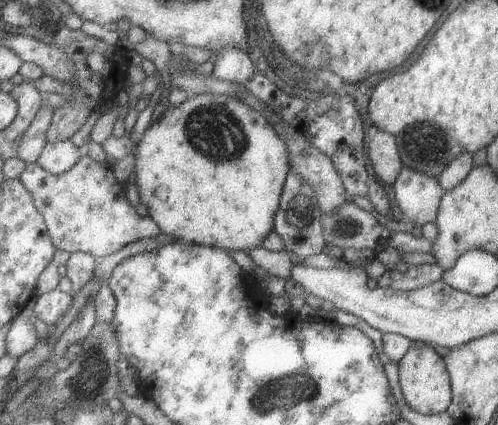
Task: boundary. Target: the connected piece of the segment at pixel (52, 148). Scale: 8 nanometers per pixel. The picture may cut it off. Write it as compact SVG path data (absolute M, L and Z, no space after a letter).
M71 141L49 142L45 147L38 165L50 173L62 175L70 171L83 157L83 148L78 148Z

